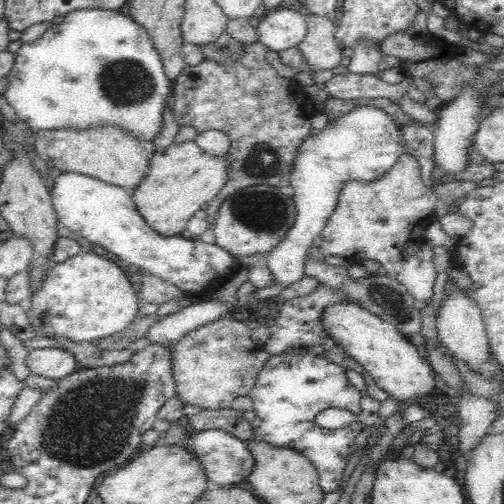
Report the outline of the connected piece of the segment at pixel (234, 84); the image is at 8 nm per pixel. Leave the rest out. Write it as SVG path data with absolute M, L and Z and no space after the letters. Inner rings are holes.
M244 44L240 60L218 64L204 58L198 66L185 65L173 82L170 108L181 127L192 126L199 133L214 129L228 133L230 148L225 158L231 167L227 186L208 204L207 221L214 228L218 210L224 200L244 188L268 185L288 188L298 147L310 136L316 102L310 106L292 106L292 96L300 94L293 79L280 77L266 60L269 48L264 44ZM292 90L296 94L292 94Z

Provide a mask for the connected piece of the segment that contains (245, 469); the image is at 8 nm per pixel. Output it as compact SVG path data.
M222 428L214 430L202 430L202 432L190 432L188 440L182 445L190 447L195 454L195 458L202 463L206 477L208 477L208 488L226 488L226 486L236 486L240 482L247 481L248 476L254 470L255 458L246 447L246 442L228 434Z

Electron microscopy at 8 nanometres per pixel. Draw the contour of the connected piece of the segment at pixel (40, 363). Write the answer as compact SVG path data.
M53 347L31 349L25 356L24 363L32 375L44 376L59 381L70 376L79 368L72 353Z

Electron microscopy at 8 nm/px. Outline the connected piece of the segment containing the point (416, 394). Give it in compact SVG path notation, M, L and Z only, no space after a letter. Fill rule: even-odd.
M351 300L346 303L329 307L323 318L323 330L330 335L331 343L341 345L348 356L361 364L364 370L382 388L388 396L397 402L422 402L422 398L436 391L434 372L428 363L422 360L419 350L410 343L409 339L399 333L399 330L366 311L362 305Z

